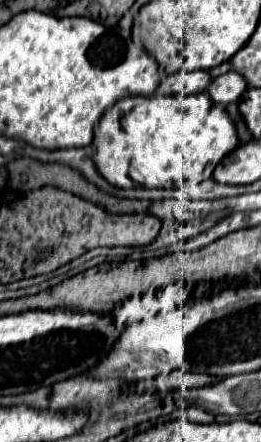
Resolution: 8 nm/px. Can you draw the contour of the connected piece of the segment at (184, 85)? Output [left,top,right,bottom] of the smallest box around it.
[158,71,210,95]

